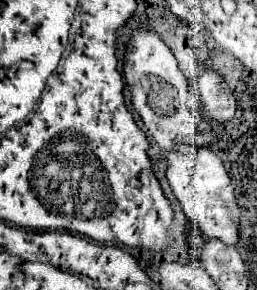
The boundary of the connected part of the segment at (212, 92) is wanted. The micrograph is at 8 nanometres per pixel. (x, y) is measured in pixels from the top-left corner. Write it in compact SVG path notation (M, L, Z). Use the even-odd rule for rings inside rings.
M206 71L198 79L198 91L204 115L216 123L228 123L234 119L236 101L220 75Z

